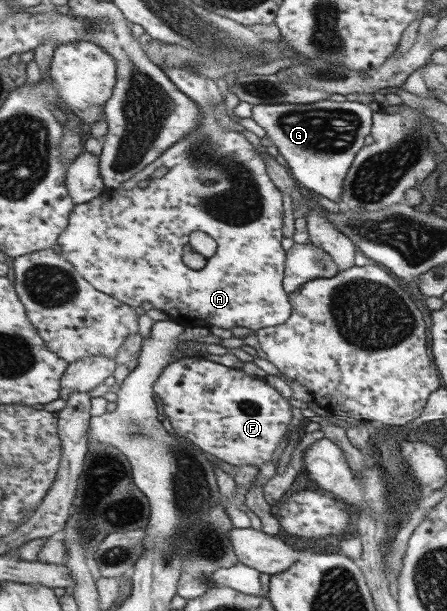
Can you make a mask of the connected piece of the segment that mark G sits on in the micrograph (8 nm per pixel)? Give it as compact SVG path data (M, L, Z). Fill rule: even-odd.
M330 99L311 104L254 105L252 119L266 131L280 155L286 159L287 169L302 189L315 191L339 202L346 184L344 177L364 148L364 139L370 135L372 109L368 104L338 103Z

